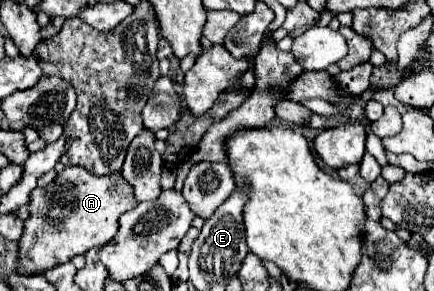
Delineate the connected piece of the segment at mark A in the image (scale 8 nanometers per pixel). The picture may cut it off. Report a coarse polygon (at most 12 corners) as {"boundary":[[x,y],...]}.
{"boundary":[[64,167],[30,199],[18,271],[100,247],[138,205],[122,173]]}

